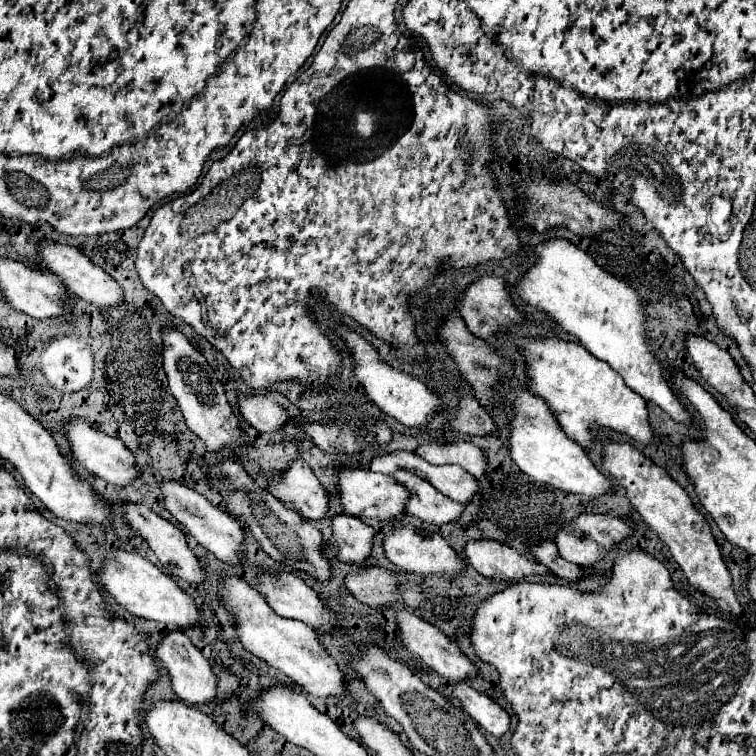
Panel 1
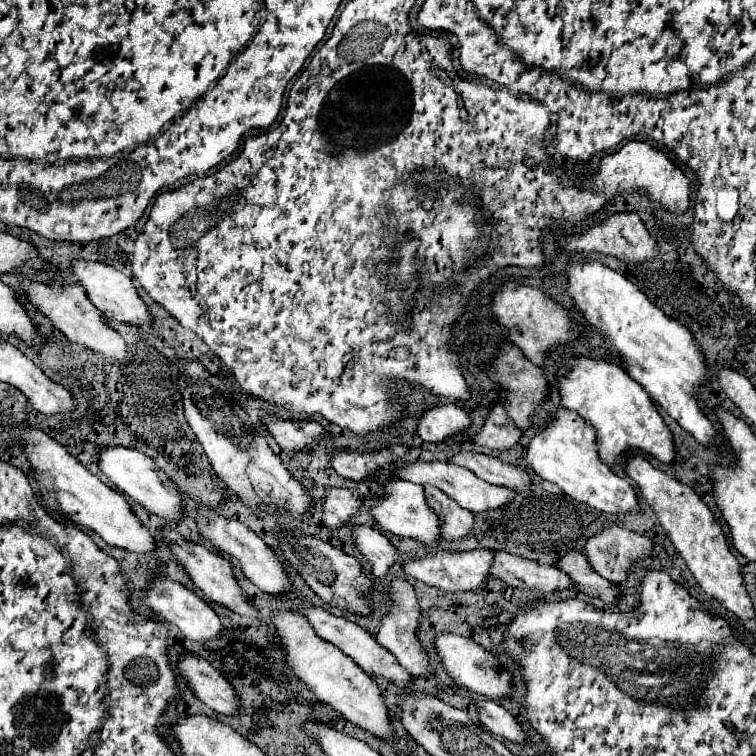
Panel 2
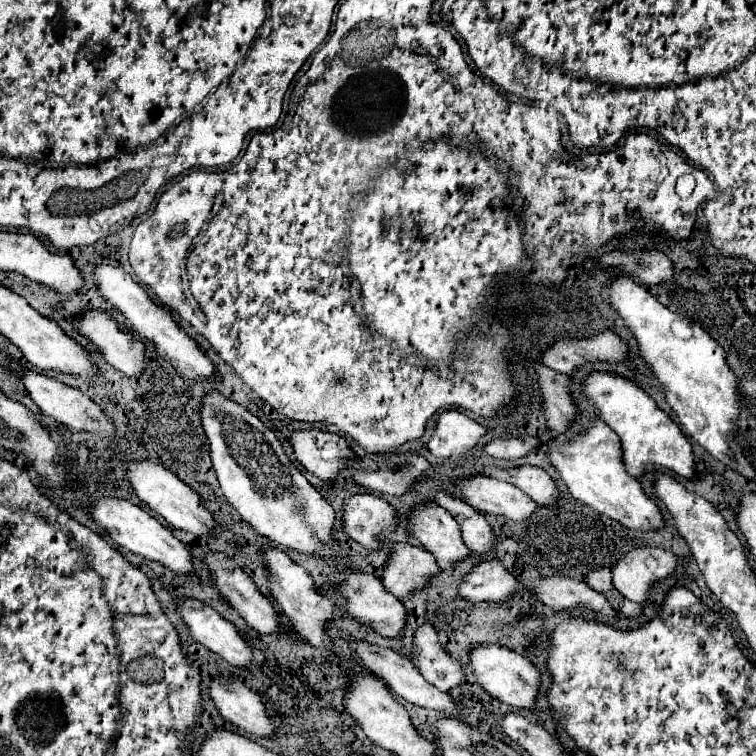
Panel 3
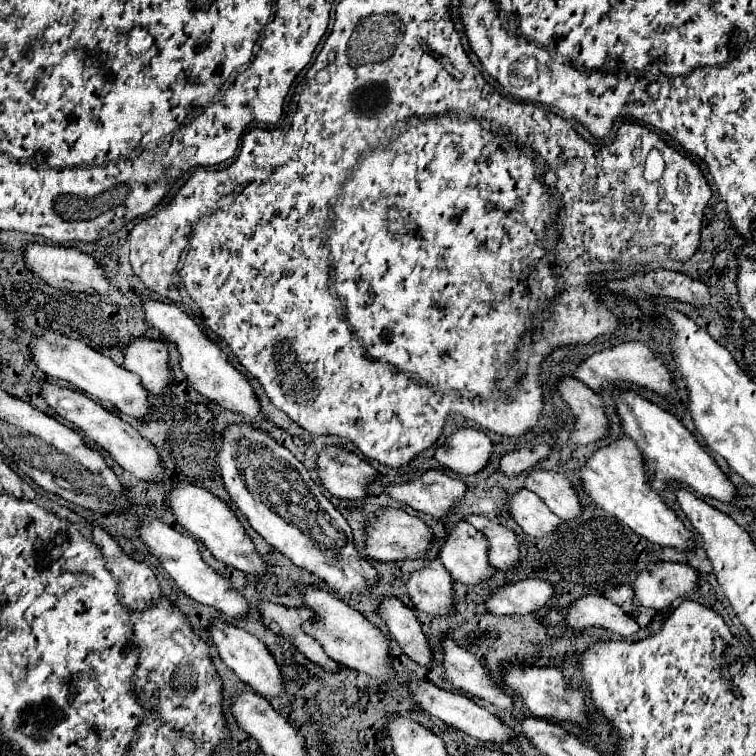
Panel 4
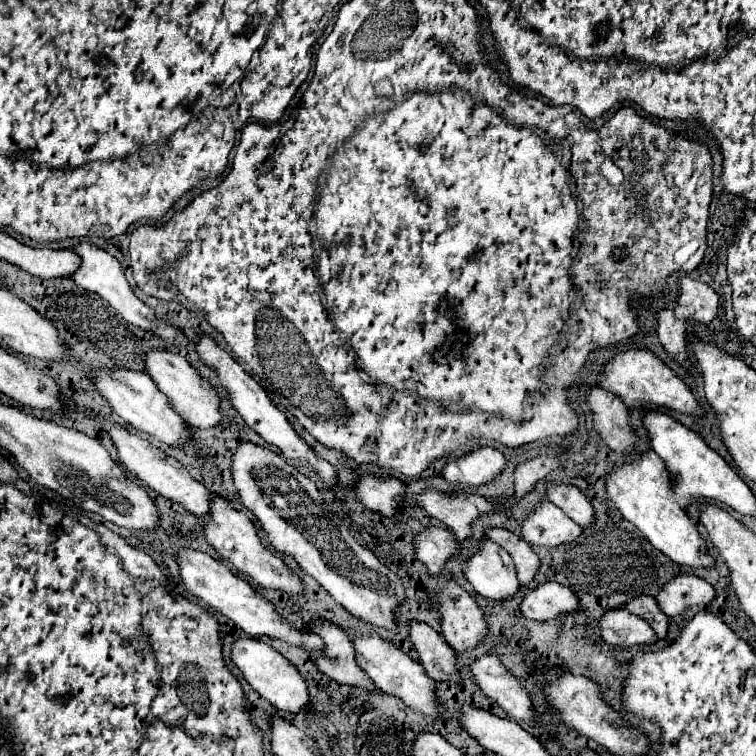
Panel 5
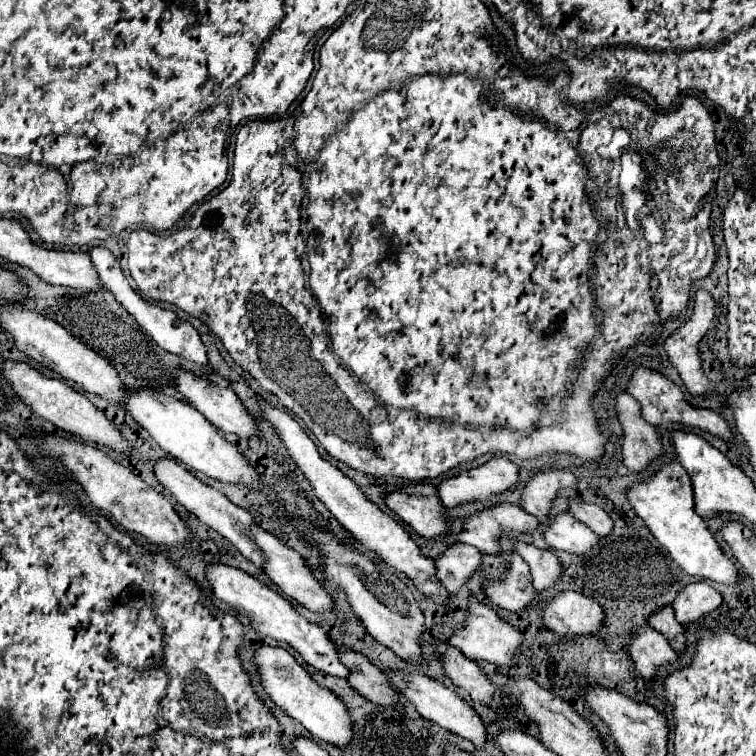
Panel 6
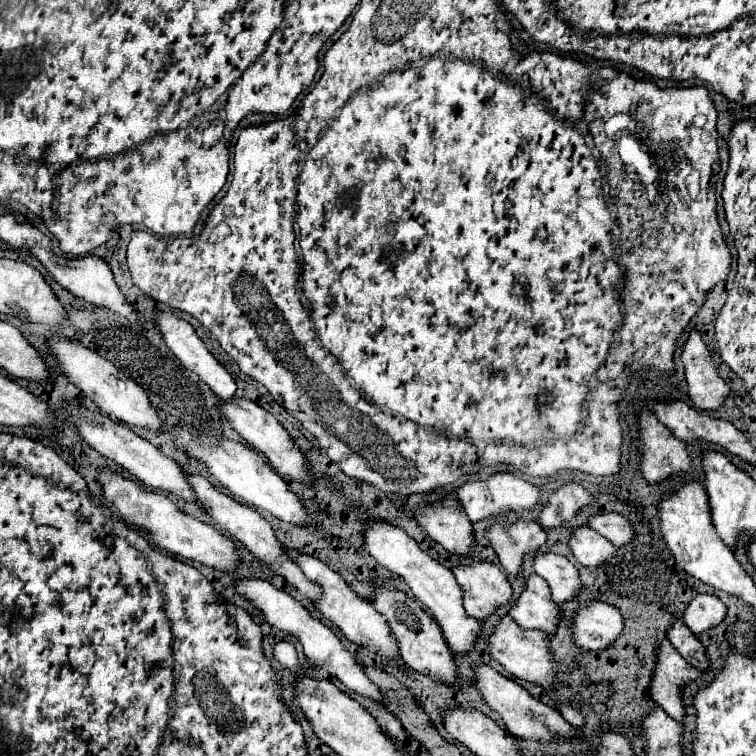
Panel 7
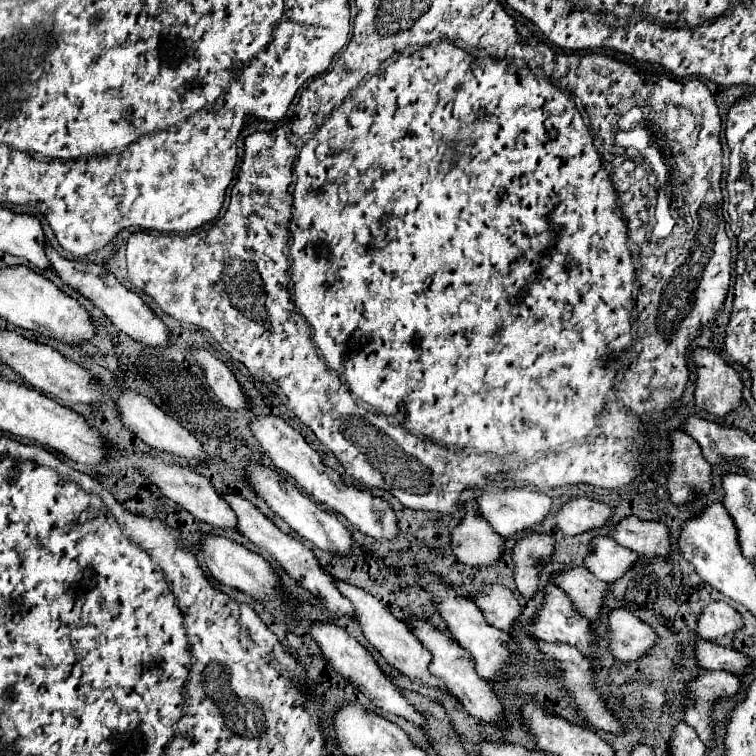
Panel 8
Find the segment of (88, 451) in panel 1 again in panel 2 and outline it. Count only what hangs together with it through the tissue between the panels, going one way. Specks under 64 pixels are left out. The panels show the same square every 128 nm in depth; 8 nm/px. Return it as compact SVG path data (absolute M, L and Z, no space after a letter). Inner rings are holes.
M124 446L106 448L100 452L100 470L118 486L120 492L134 498L148 512L164 518L168 524L178 524L184 518L182 496L178 492L178 486L154 464L154 460L150 460L150 456Z

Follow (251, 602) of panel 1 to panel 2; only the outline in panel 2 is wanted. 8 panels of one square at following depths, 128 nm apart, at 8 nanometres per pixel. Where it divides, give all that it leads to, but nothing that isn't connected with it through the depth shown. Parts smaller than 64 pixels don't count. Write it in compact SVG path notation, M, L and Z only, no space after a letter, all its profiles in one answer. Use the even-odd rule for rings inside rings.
M274 612L274 622L282 650L286 652L286 664L312 692L316 692L320 702L330 704L342 712L348 722L364 728L378 740L394 738L396 730L390 722L390 710L382 698L382 688L352 658L348 658L334 644L318 638L310 622L298 612Z

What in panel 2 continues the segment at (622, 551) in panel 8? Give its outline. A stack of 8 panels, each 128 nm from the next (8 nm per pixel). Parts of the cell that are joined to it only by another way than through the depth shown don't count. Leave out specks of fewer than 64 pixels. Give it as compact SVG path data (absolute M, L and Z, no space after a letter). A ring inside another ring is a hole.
M416 462L416 464L410 464L408 468L402 468L398 472L398 476L402 480L410 480L414 484L430 484L430 486L436 486L444 494L448 494L450 498L454 498L462 508L466 508L466 510L470 510L474 514L484 512L484 510L502 508L502 506L510 504L514 500L514 494L516 494L514 490L510 490L506 486L494 486L494 484L478 478L468 468L456 466L456 464L450 464L450 462Z

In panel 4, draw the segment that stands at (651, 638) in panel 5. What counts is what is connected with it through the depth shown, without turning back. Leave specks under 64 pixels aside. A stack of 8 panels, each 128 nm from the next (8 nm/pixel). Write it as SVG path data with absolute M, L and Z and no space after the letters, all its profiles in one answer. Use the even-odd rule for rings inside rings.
M584 596L582 600L576 600L570 608L566 608L566 622L572 628L598 626L624 638L640 630L632 616L604 596Z

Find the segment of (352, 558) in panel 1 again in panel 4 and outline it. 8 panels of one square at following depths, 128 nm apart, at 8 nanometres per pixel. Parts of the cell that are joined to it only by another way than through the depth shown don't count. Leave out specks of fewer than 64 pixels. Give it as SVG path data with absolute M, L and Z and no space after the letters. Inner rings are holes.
M440 558L432 560L430 566L414 572L406 584L406 590L418 610L436 618L454 614L454 578L446 572Z

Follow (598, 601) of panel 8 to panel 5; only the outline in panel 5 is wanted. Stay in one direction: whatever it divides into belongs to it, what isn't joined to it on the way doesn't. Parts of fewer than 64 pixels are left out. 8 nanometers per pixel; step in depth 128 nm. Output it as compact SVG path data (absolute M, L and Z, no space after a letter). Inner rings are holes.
M490 528L490 530L486 530L486 536L510 552L510 556L516 562L518 580L524 586L528 586L540 568L540 558L532 550L532 546L528 542L524 542L522 538L518 538L516 534L504 530L504 528Z

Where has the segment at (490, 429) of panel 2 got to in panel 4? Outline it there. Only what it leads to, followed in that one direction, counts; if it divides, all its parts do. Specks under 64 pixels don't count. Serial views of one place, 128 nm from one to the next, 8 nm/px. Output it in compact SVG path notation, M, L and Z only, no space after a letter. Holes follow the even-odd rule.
M538 444L534 448L522 448L522 450L510 452L500 458L500 470L506 476L520 476L524 470L532 468L534 464L544 460L548 454L550 454L550 446L546 446L546 444Z

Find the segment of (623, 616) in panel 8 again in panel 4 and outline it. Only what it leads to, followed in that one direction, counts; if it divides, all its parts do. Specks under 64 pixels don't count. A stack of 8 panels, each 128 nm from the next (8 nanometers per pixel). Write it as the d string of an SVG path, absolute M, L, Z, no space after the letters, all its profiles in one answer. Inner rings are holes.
M522 580L498 588L486 600L492 614L530 614L550 604L554 596L554 586L546 580Z

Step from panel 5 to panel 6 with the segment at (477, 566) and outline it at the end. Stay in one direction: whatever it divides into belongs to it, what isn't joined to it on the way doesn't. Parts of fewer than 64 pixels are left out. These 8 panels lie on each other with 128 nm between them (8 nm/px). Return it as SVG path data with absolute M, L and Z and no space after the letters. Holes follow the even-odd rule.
M514 554L510 568L500 582L494 580L486 584L486 594L492 604L508 612L522 612L538 598L538 592L532 586L530 568L518 554Z

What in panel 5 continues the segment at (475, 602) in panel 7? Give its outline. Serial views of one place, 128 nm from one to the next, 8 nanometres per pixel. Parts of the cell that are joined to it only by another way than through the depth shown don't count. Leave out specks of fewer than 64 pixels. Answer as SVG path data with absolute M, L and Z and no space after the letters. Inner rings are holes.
M428 528L414 540L418 560L432 576L444 574L446 564L458 556L458 540L448 528Z

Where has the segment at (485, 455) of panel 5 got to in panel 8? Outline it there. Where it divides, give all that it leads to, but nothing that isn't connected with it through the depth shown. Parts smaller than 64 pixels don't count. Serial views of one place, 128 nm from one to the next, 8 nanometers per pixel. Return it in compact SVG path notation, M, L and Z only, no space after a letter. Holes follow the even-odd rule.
M510 488L510 490L500 490L496 494L482 492L482 496L478 498L478 506L480 514L494 526L494 530L504 538L510 538L514 534L534 530L550 514L552 498L530 488Z

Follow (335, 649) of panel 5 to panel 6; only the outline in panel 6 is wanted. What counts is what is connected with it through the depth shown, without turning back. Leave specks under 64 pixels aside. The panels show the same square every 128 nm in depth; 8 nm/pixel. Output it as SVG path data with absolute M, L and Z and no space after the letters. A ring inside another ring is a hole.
M340 650L340 660L346 668L350 668L348 682L356 692L362 692L362 696L374 704L396 710L400 694L390 686L390 682L378 666L374 666L366 656L352 650Z

